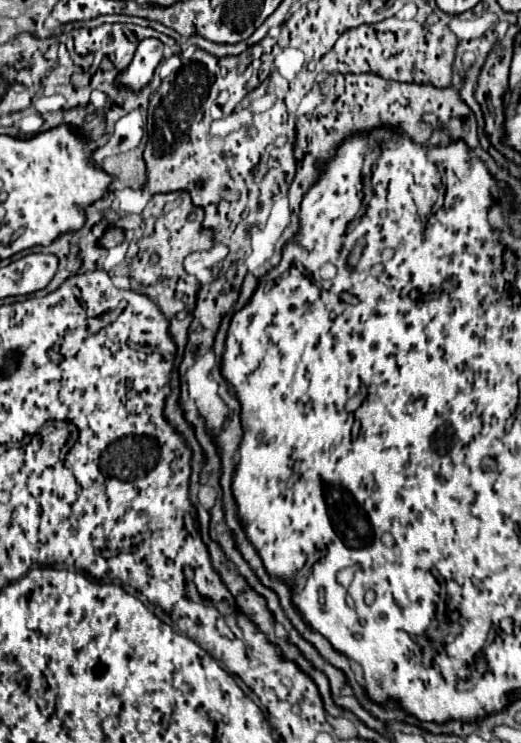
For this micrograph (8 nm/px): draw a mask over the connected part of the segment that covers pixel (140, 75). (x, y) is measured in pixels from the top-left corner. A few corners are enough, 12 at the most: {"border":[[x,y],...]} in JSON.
{"border":[[143,39],[117,87],[139,93],[149,85],[161,57],[159,39]]}

